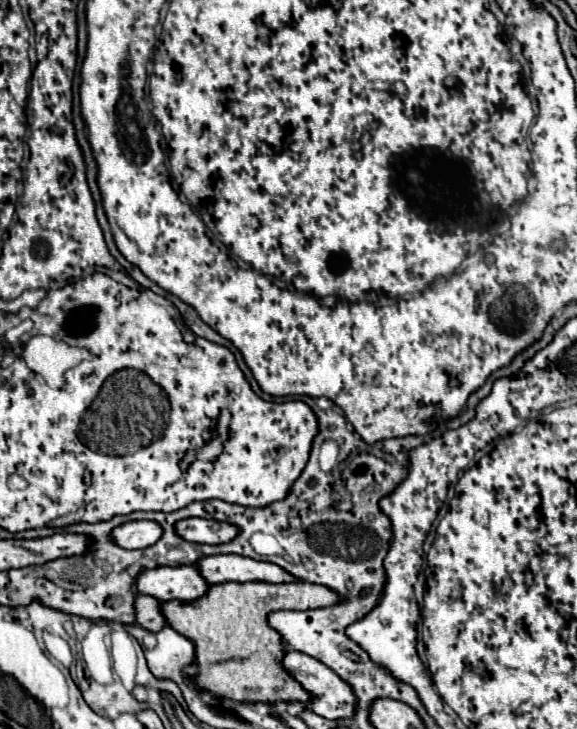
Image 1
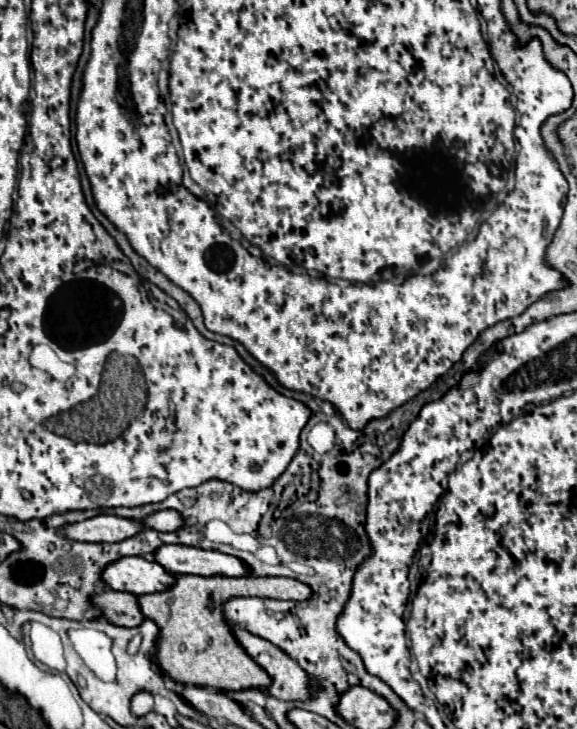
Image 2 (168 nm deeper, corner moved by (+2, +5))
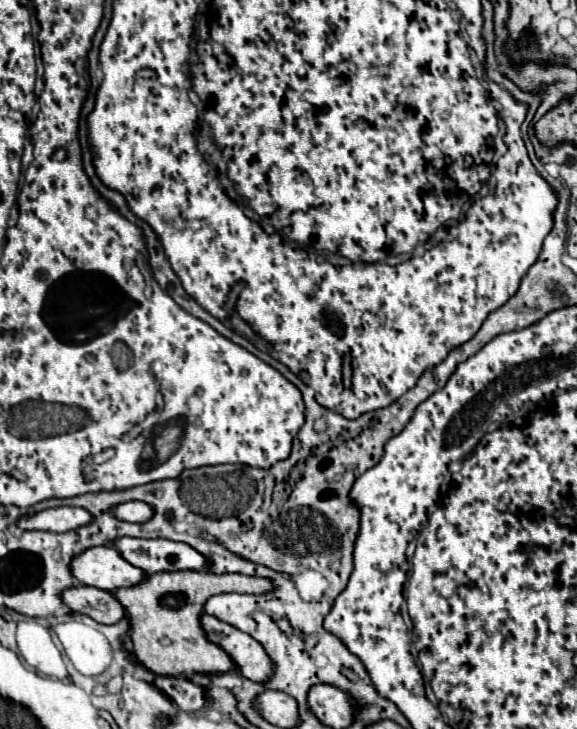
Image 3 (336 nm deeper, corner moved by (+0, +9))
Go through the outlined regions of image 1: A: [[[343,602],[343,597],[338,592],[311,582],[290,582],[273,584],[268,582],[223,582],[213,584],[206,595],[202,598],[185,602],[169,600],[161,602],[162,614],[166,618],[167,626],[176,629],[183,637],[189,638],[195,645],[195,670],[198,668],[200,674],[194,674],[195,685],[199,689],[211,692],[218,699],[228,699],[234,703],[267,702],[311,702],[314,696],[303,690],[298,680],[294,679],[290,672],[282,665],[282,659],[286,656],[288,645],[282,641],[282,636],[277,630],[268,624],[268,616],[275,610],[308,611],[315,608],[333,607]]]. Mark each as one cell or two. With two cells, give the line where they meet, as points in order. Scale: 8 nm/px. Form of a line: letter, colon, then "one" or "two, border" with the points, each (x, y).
A: one

